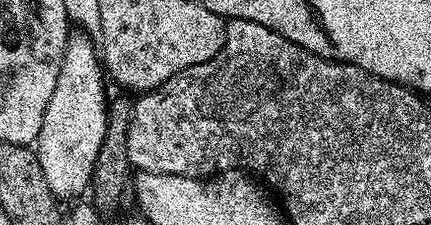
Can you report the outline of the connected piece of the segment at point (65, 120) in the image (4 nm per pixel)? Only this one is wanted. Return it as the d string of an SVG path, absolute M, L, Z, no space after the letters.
M73 34L73 35L70 35L68 37L68 39L66 39L65 53L63 54L63 62L59 66L59 79L56 80L56 82L55 82L55 91L51 93L51 102L47 102L47 114L43 114L43 126L39 126L39 134L37 135L37 138L35 141L35 151L37 153L37 161L39 162L39 166L43 170L43 178L45 178L47 180L47 186L51 190L51 194L53 196L56 196L58 201L61 201L61 202L65 202L65 200L69 200L69 199L70 199L69 201L72 201L74 198L77 198L77 197L72 198L72 196L79 195L80 192L84 190L84 188L86 191L86 189L88 189L90 187L90 185L92 185L93 171L95 170L95 158L99 154L99 146L103 146L103 138L105 137L105 134L107 132L107 122L109 121L109 105L107 103L107 95L105 96L105 84L107 85L107 76L106 76L106 73L103 71L103 65L101 63L101 58L100 58L98 49L95 47L94 41L92 44L92 42L88 40L88 38L90 38L88 35L85 35L85 34L79 34L79 35L81 35L81 36L76 36L76 34Z

